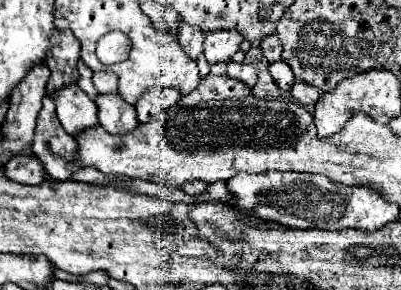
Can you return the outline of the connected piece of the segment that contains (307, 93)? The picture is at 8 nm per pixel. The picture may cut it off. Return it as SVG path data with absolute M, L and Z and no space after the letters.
M296 82L296 86L292 88L292 96L304 106L304 108L314 108L314 104L316 104L316 100L320 98L320 92L314 88L314 86L310 86L310 84L304 84L304 82Z

